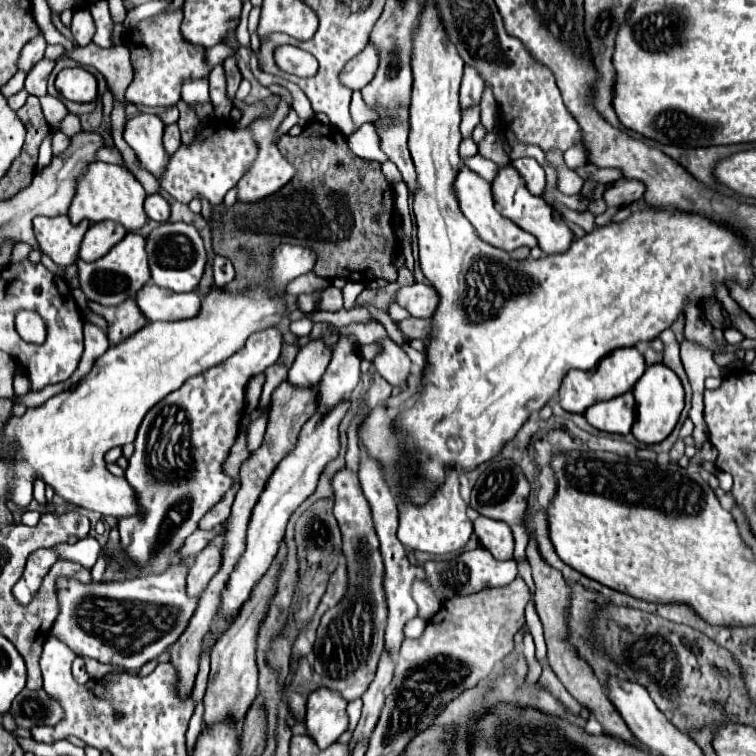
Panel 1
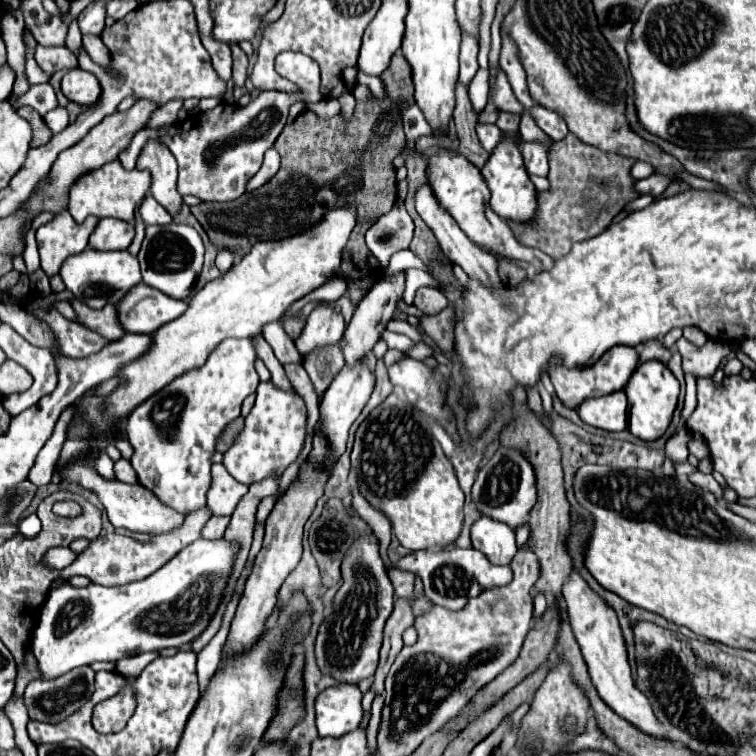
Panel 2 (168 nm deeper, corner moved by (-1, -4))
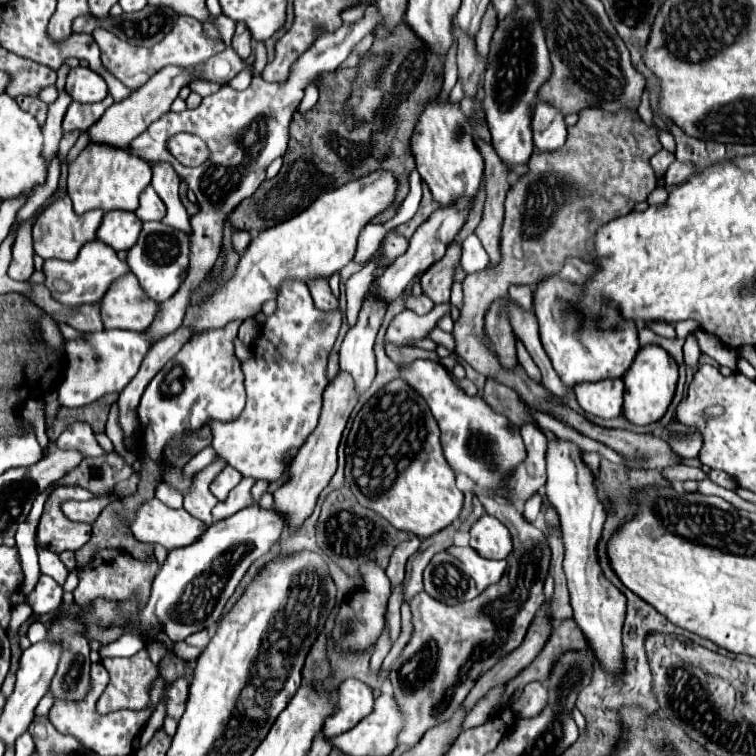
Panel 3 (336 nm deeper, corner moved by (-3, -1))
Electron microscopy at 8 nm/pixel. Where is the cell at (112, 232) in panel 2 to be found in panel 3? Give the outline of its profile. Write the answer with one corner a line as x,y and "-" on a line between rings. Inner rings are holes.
109,211
105,213
97,237
111,245
115,251
129,249
137,243
141,233
141,221
131,211

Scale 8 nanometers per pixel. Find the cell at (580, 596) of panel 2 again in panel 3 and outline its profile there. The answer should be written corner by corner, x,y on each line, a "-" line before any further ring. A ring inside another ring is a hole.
555,439
547,443
547,483
545,495
549,503
555,507
561,529
563,529
563,543
565,543
565,561
563,569
567,575
567,585
571,593
571,607
573,619
585,633
587,641
591,643
599,663
605,671
617,675
623,671
623,647
621,647
621,629
625,619
627,599
625,595
605,579
599,557
597,557
597,543
601,539
603,523
605,523
605,507
597,495
595,479
587,463
583,461
583,451
565,439

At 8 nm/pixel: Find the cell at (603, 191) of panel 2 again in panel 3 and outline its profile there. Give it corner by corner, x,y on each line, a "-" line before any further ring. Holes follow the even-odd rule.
587,107
579,111
577,125
569,127
567,131
567,141
561,149
545,153
535,151
529,159
529,173
519,177
509,187
501,233
503,261
497,265
497,269
485,269
465,277
465,305
453,329
453,337
457,341
455,353
485,377
513,387
529,405
545,413
553,411
563,415
579,433
617,451
631,469
665,469
669,465
681,465
681,457
677,457
659,437
599,427
573,409
547,403
545,399
551,393
533,381
519,363
505,369
499,363
489,337
485,335
483,315
491,301
507,293
511,283
535,287
535,283
543,277
561,271
567,257
593,261
593,235
597,233
599,225
631,213
635,203
645,201
647,195
657,187
657,177
649,165
649,159
661,151
659,131
655,125
645,125
635,111
621,109
617,113
609,113
597,107

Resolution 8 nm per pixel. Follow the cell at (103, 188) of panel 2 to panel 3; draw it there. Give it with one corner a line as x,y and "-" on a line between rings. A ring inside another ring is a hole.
89,143
73,161
69,161
67,193
73,201
75,213
85,213
91,209
101,211
135,211
139,195
151,183
151,167
147,161
133,157
127,149
113,149
111,145

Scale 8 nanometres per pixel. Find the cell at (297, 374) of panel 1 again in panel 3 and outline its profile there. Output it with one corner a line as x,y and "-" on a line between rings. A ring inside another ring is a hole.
317,277
317,279
309,279
307,281
309,285
309,291
311,291
311,297
313,297
313,301
315,301
315,305
319,307
319,309
325,309
325,311
333,311
333,309
337,309
337,297
331,293
331,287
329,287
329,283
327,283
327,279
325,277

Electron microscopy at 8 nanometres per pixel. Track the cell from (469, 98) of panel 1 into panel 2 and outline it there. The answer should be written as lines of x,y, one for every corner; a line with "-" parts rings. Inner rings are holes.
463,34
463,42
461,42
461,74
459,74
459,82
463,86
469,86
471,80
475,78
479,64
477,64
477,50
479,44
473,36

